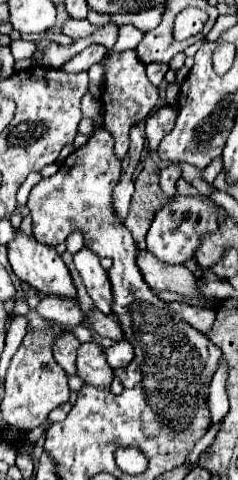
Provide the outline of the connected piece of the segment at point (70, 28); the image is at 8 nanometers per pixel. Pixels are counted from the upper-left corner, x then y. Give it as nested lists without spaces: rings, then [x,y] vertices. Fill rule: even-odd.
[[[66,19],[66,21],[62,23],[62,27],[60,27],[60,33],[68,35],[68,37],[72,37],[72,39],[86,37],[86,35],[90,35],[90,33],[94,33],[94,31],[98,31],[98,27],[90,25],[90,21],[86,21],[86,19],[84,19],[84,21]]]

